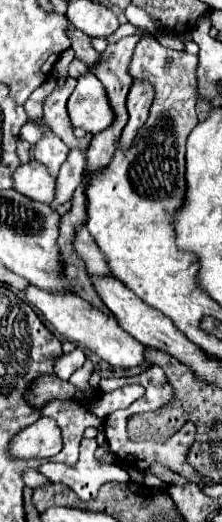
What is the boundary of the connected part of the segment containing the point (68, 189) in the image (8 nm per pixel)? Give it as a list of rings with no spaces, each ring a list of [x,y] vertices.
[[[64,162],[60,172],[58,172],[58,190],[56,190],[56,200],[50,204],[56,208],[58,204],[64,204],[72,198],[74,190],[78,188],[82,174],[84,174],[86,162]]]

